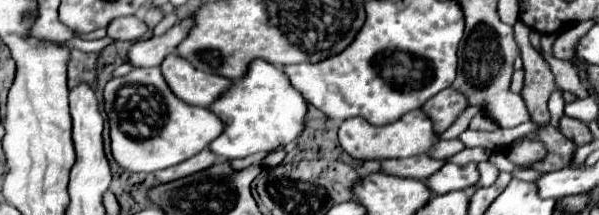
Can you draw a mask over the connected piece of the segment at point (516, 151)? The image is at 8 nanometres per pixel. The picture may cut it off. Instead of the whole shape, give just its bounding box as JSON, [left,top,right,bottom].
[505,138,547,170]

